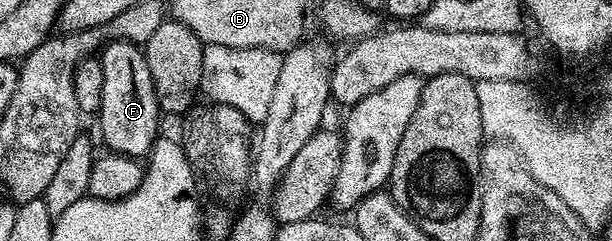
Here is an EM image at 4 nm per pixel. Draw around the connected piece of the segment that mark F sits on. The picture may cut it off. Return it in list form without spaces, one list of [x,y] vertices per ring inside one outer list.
[[[115,40],[101,47],[100,57],[104,68],[104,96],[96,115],[100,138],[110,145],[107,147],[113,153],[145,159],[160,137],[160,111],[143,47],[129,40]]]

